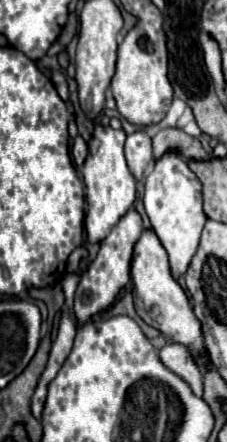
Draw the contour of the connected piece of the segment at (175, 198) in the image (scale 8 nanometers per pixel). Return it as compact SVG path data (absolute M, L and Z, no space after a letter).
M170 149L154 161L152 173L146 177L144 185L144 207L150 217L152 229L168 253L174 277L180 277L186 273L188 263L196 253L196 243L200 243L200 231L206 223L206 215L202 211L202 183L192 173L186 159L182 159L178 151Z

